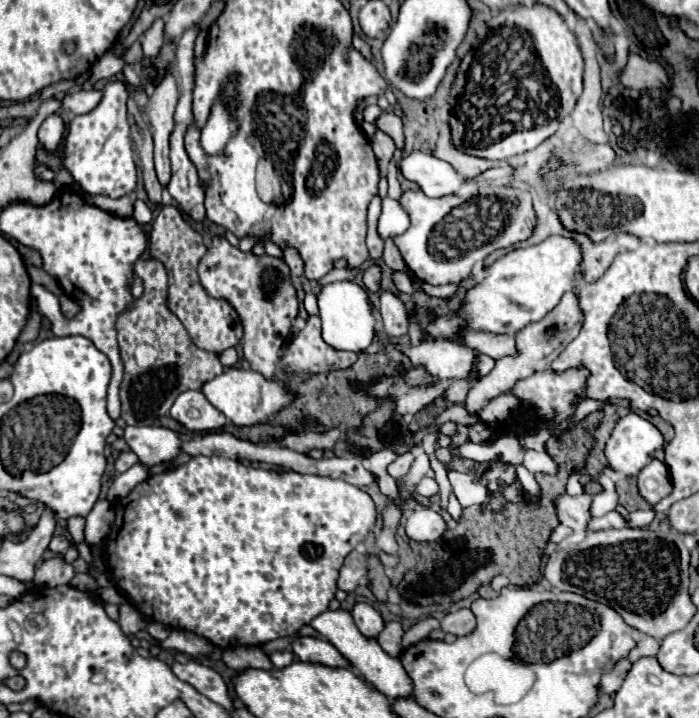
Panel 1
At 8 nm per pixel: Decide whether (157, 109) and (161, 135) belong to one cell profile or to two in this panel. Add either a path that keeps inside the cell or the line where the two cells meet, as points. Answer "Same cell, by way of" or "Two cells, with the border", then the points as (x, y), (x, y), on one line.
Same cell, by way of (158, 122)

